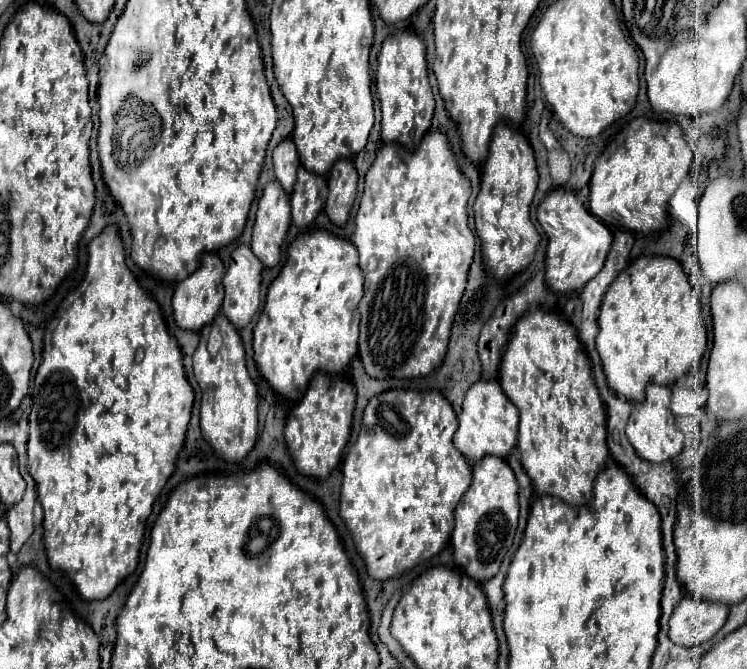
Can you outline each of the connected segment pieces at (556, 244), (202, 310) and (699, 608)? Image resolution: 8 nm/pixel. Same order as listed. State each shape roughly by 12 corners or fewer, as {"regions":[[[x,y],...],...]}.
{"regions":[[[575,190],[537,208],[549,244],[545,280],[577,292],[605,262],[613,236]],[[217,254],[175,288],[177,326],[199,332],[221,308]],[[683,598],[669,638],[685,648],[711,640],[729,606]]]}

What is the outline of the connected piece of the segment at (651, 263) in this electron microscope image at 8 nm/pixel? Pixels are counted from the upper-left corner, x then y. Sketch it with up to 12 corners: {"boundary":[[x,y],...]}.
{"boundary":[[641,256],[609,286],[597,352],[643,400],[707,348],[683,266]]}

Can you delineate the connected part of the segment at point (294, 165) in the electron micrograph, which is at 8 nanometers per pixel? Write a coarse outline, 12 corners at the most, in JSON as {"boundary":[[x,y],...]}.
{"boundary":[[291,138],[273,150],[275,176],[293,190],[299,156]]}

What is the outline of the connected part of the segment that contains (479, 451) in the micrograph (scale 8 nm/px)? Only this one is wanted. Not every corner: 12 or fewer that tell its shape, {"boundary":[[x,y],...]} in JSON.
{"boundary":[[495,378],[469,386],[455,446],[467,460],[505,458],[519,408]]}

